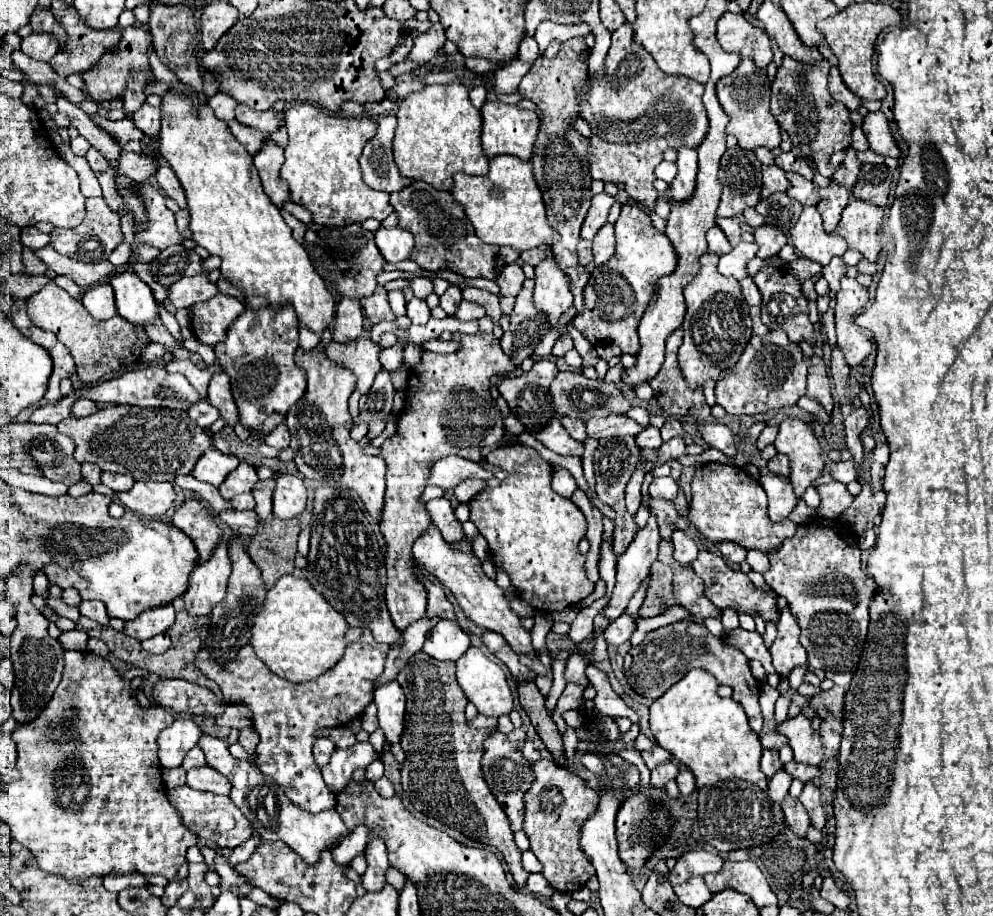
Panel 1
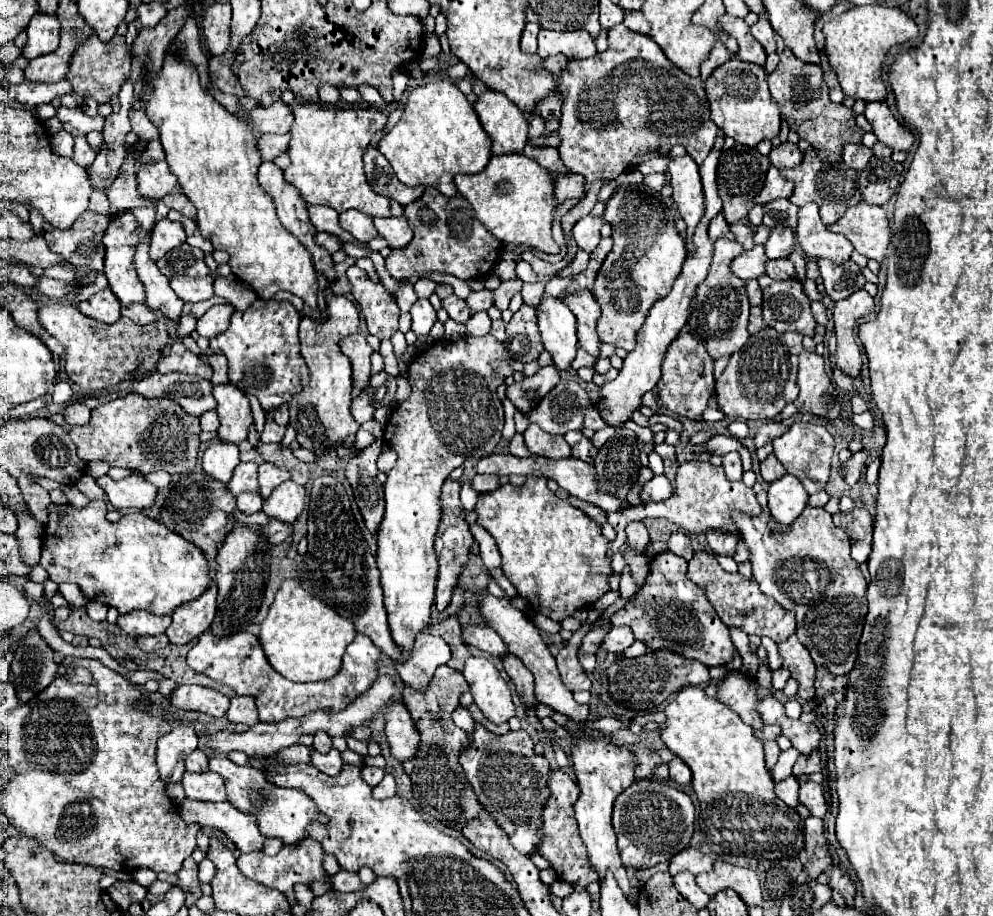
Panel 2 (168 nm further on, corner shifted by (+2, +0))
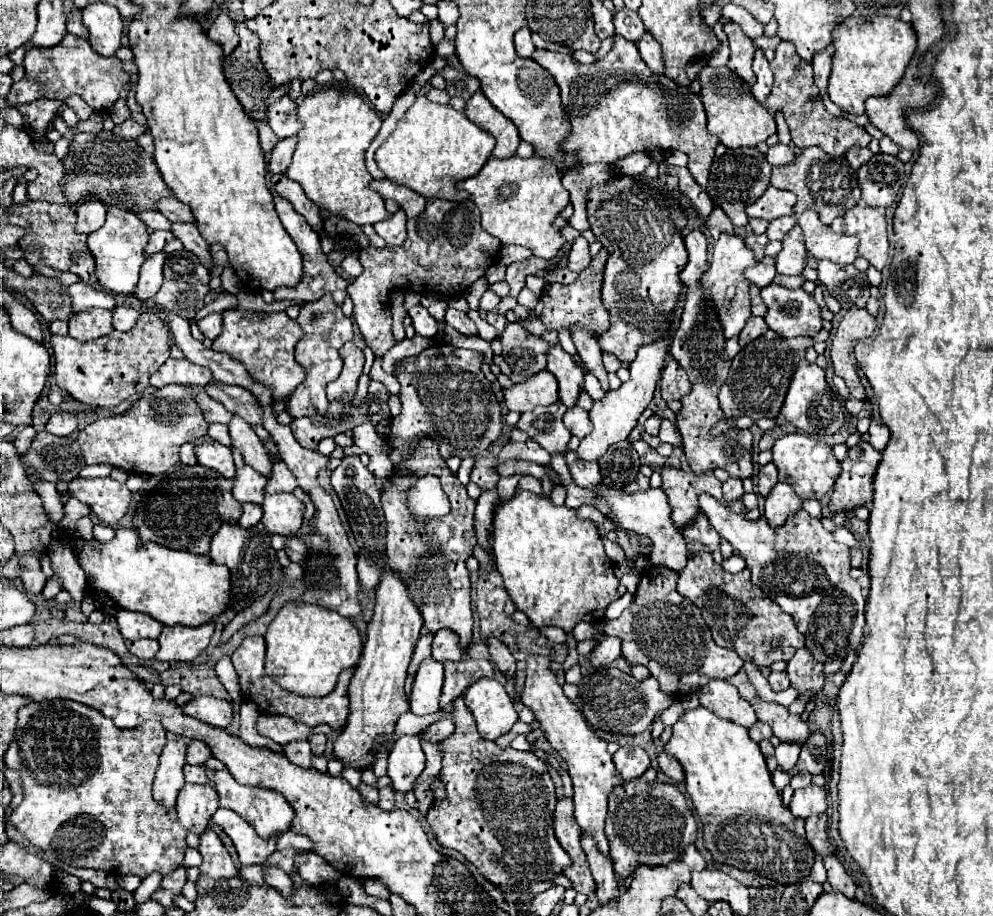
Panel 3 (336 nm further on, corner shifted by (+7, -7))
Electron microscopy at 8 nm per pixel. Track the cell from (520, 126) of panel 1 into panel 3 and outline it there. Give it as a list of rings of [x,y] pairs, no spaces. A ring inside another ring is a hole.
[[[477,91],[465,103],[465,115],[469,121],[473,121],[481,129],[489,131],[497,139],[497,145],[493,149],[495,157],[505,159],[505,157],[515,155],[515,149],[521,143],[517,127],[513,125],[513,121],[509,121],[505,115],[501,115],[481,91]]]

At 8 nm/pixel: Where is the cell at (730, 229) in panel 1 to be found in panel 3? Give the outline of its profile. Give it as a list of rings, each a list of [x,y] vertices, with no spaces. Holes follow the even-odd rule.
[[[751,233],[751,235],[747,235],[745,237],[745,243],[749,245],[749,249],[755,253],[755,257],[757,257],[757,261],[761,261],[763,257],[765,257],[765,245],[769,243],[769,239],[767,239],[767,235],[755,235],[755,233]]]

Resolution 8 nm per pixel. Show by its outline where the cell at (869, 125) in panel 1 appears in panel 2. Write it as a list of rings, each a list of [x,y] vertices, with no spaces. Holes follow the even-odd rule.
[[[886,102],[866,104],[864,116],[872,124],[872,132],[876,134],[878,142],[890,146],[894,152],[910,150],[910,146],[914,144],[914,136],[896,120],[894,114],[890,114]]]

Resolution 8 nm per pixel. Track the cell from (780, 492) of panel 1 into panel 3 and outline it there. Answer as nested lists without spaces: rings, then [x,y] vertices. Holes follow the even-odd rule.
[[[777,483],[765,501],[765,519],[769,525],[783,525],[789,515],[801,509],[801,497],[787,483]]]

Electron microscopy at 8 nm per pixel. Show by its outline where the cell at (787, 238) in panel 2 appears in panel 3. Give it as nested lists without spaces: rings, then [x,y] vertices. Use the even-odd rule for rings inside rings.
[[[795,225],[789,237],[785,237],[783,251],[775,259],[777,259],[777,273],[781,275],[801,275],[801,271],[807,267],[807,249],[799,225]]]

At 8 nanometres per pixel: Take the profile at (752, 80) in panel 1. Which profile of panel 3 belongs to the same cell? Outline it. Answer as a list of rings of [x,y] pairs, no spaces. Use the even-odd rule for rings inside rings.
[[[705,65],[697,73],[697,79],[701,83],[699,97],[707,111],[707,131],[717,135],[725,147],[729,149],[757,147],[757,143],[765,141],[769,135],[777,131],[773,115],[761,103],[755,101],[755,97],[749,91],[749,85],[745,85],[745,81],[733,75],[727,67],[715,69],[715,67]]]

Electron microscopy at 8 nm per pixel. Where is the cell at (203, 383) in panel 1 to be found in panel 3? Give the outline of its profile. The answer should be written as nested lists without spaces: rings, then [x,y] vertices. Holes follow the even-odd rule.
[[[169,359],[151,377],[151,385],[157,387],[157,389],[165,387],[169,383],[183,383],[183,385],[205,387],[211,381],[213,381],[213,377],[209,373],[209,369],[205,369],[201,365],[195,365],[189,359]]]

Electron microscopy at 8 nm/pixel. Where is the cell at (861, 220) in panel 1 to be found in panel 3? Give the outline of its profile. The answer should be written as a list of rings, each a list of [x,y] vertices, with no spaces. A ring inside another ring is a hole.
[[[857,203],[845,215],[837,217],[831,223],[831,229],[837,233],[851,233],[859,237],[859,257],[865,257],[873,267],[883,269],[889,257],[887,241],[887,221],[883,211]]]

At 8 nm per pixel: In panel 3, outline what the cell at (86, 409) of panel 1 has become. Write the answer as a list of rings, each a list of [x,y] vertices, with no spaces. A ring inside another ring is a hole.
[[[55,413],[55,415],[47,421],[45,431],[53,433],[53,435],[59,435],[59,437],[71,435],[73,431],[77,431],[77,417],[75,417],[73,413]]]

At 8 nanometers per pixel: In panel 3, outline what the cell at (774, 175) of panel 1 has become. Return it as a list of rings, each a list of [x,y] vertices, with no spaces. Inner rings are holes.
[[[769,187],[763,197],[759,197],[753,205],[747,207],[749,217],[773,221],[783,215],[793,215],[793,205],[795,205],[795,195],[789,191],[773,189]]]

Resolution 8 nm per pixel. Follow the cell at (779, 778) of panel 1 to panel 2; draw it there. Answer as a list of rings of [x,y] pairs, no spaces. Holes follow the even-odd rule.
[[[790,748],[790,750],[786,750],[786,752],[782,752],[780,754],[780,758],[778,758],[778,762],[776,762],[776,766],[772,768],[772,778],[774,778],[774,782],[778,784],[778,782],[782,782],[782,780],[786,780],[788,776],[792,776],[792,766],[794,766],[794,762],[796,762],[796,758],[798,758],[798,750],[794,750],[794,748]]]

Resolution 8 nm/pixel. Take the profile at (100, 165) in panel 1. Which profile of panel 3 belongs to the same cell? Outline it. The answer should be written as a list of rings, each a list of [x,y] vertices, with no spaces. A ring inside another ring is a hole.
[[[141,211],[139,217],[147,223],[149,229],[167,229],[167,231],[171,231],[171,223],[159,211]]]

